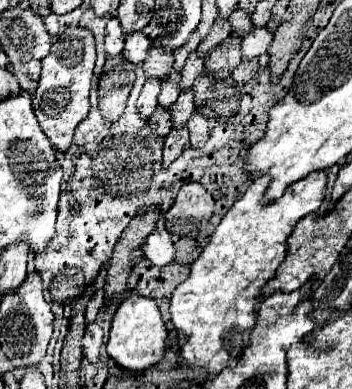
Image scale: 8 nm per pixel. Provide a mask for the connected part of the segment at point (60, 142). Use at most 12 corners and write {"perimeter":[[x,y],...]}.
{"perimeter":[[68,27],[42,59],[32,107],[66,151],[88,115],[94,35]]}

